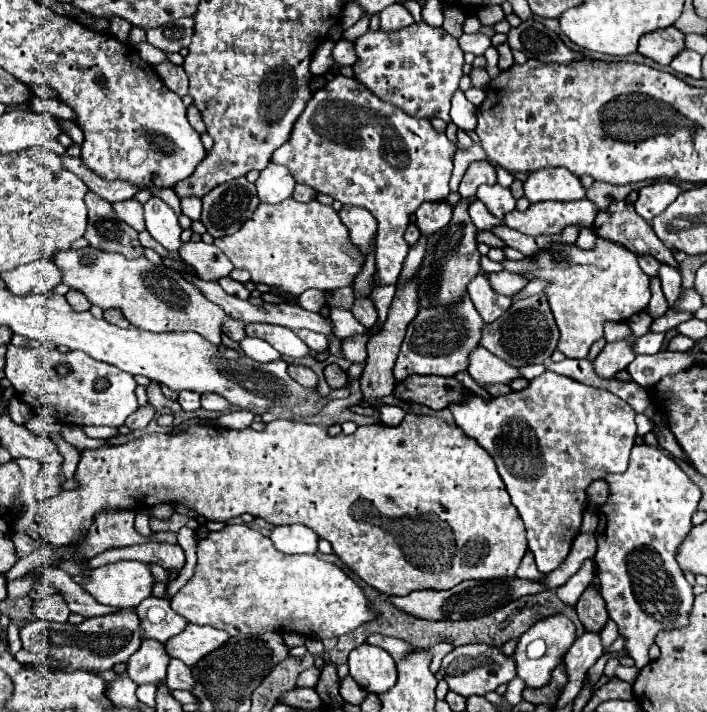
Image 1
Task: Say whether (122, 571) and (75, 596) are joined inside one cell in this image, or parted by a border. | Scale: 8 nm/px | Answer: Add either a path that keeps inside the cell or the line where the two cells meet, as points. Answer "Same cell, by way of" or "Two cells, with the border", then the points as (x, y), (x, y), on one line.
Two cells, with the border (78, 580), (79, 586), (85, 592), (89, 592), (97, 602), (120, 609)

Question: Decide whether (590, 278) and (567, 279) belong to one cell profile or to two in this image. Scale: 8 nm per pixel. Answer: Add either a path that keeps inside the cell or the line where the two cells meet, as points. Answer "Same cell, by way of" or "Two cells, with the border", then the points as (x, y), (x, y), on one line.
Same cell, by way of (578, 277)

